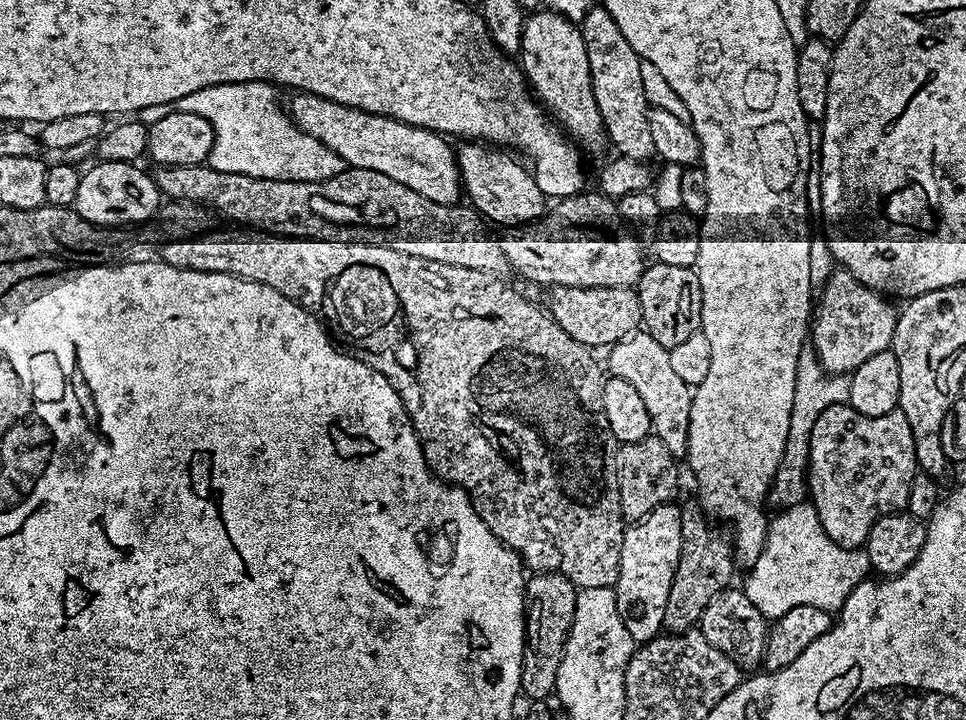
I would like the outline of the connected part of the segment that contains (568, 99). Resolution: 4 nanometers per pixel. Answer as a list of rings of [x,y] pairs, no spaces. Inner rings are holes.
[[[533,11],[524,21],[518,63],[537,101],[546,105],[547,111],[554,117],[555,123],[573,141],[578,142],[581,149],[587,150],[589,148],[590,151],[596,152],[600,147],[605,147],[606,137],[602,114],[598,114],[598,102],[594,102],[590,62],[586,62],[586,42],[582,42],[582,34],[573,21],[568,20],[565,16],[559,16],[556,12]]]

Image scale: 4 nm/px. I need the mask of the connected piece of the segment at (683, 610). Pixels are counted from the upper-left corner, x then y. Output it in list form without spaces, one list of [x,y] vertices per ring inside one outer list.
[[[696,502],[680,508],[680,521],[682,522],[682,550],[678,558],[678,566],[674,570],[674,582],[670,582],[670,598],[666,598],[664,615],[663,631],[668,634],[686,632],[693,626],[699,625],[706,606],[710,606],[713,598],[733,583],[733,537],[725,529],[725,533],[720,529],[723,527],[713,523]]]

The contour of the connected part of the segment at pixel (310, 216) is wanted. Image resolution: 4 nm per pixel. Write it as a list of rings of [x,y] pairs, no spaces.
[[[207,163],[160,166],[155,171],[161,197],[203,204],[213,213],[220,215],[221,212],[236,226],[305,240],[385,244],[402,250],[402,254],[497,274],[506,268],[499,239],[484,229],[485,221],[475,208],[430,202],[430,198],[422,198],[422,194],[410,190],[410,186],[402,186],[402,182],[394,182],[394,178],[378,174],[378,170],[345,167],[344,171],[334,174],[334,178],[318,182],[230,174],[214,170]]]

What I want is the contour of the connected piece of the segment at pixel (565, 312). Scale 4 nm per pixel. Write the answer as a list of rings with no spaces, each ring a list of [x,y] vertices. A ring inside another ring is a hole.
[[[566,286],[549,291],[546,311],[570,338],[582,342],[593,350],[607,349],[625,340],[641,327],[640,303],[635,287],[631,288],[583,288]]]

